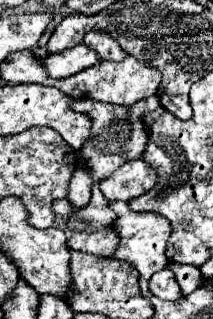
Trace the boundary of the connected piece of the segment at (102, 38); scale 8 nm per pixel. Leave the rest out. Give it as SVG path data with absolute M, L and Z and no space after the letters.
M90 31L84 37L84 45L88 45L90 49L94 49L98 53L98 61L120 61L124 57L128 57L120 45L116 43L116 39L112 39L106 33L98 33L98 31Z

